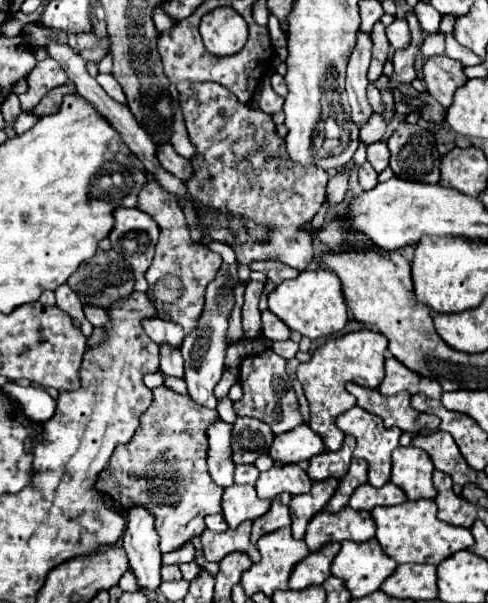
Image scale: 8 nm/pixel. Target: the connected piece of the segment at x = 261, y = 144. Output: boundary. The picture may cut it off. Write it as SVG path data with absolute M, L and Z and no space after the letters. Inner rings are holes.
M182 81L178 83L178 93L180 93L180 105L184 111L188 135L196 145L196 155L192 157L194 177L186 181L186 187L192 193L192 197L198 199L204 207L212 207L212 209L218 207L222 213L232 217L230 229L226 231L224 225L206 217L204 226L210 229L210 237L228 243L236 251L236 259L240 265L250 265L252 261L274 260L282 261L298 271L308 269L314 257L314 247L310 235L300 227L312 221L312 217L318 213L320 205L324 203L326 185L328 185L326 171L318 167L300 167L298 163L292 163L284 149L284 139L276 135L276 125L272 117L266 115L264 111L254 111L248 105L242 105L236 99L236 95L232 95L222 85ZM242 217L254 219L256 223L266 223L272 229L270 239L266 243L256 243L252 237L248 237L244 227L240 225Z

